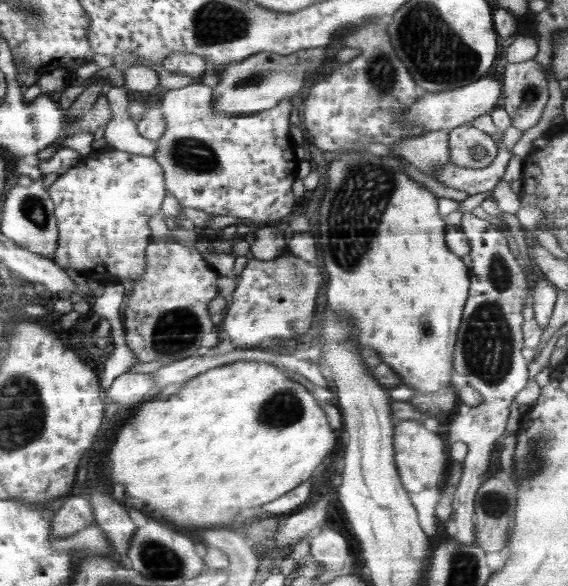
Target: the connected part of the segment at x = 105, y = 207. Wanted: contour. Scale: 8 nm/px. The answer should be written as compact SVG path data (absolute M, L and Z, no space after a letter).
M116 149L101 153L93 151L83 161L61 175L51 186L51 197L57 206L61 241L55 260L61 267L85 272L98 282L122 283L131 278L135 282L148 270L149 246L156 240L150 224L154 215L162 213L167 193L164 167L158 159L145 154L134 154Z

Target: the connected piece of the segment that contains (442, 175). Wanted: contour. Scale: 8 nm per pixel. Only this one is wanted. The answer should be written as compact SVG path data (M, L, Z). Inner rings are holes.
M502 149L500 154L486 168L478 170L462 168L455 164L445 164L441 169L435 170L435 180L454 190L464 190L469 196L493 190L501 182L511 153Z

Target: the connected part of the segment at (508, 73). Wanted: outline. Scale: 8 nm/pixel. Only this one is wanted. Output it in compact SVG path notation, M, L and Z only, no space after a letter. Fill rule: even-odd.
M535 59L505 63L500 106L511 116L518 130L532 128L540 119L548 102L548 82Z

